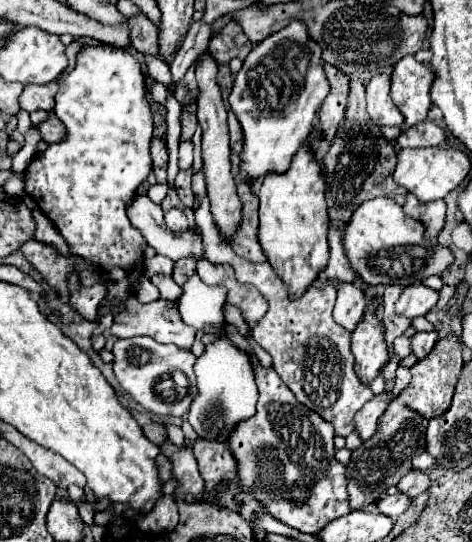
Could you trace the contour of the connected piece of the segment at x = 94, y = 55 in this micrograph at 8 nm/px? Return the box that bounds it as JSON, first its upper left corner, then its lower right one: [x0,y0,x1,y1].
[23,44,153,308]

